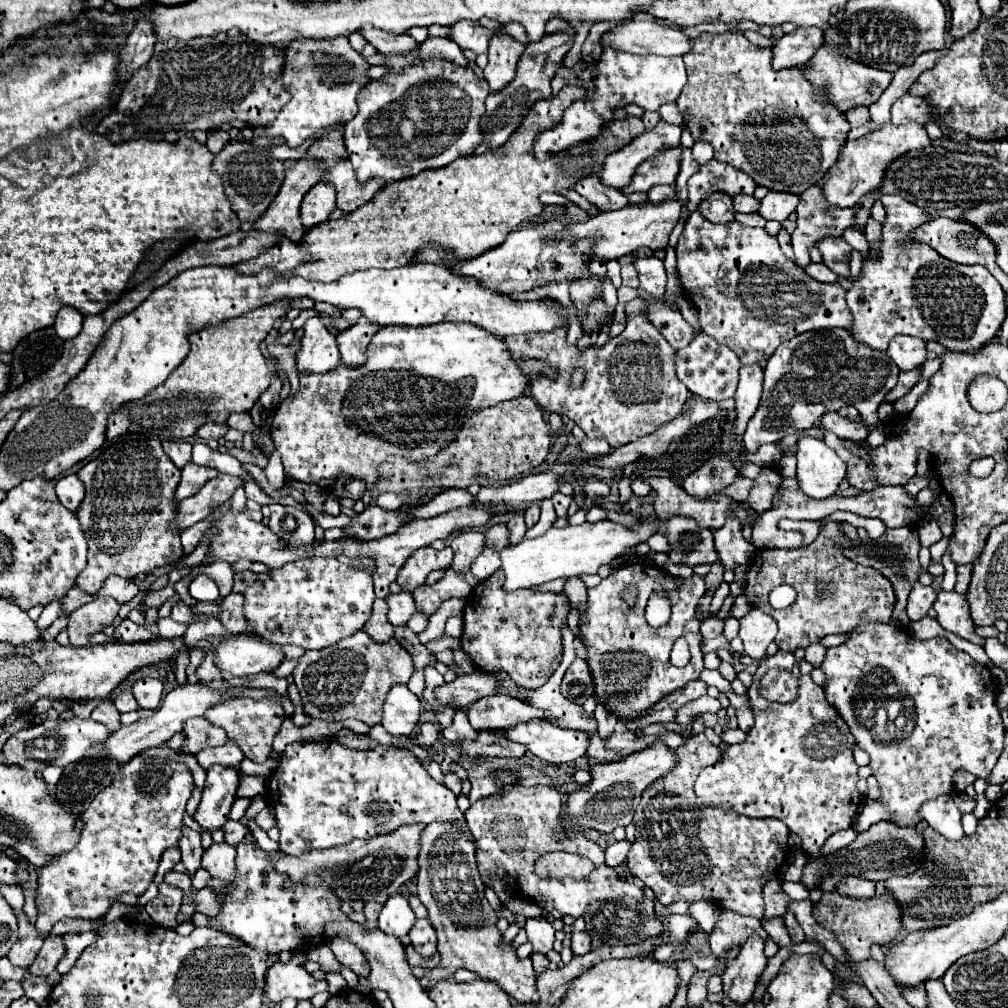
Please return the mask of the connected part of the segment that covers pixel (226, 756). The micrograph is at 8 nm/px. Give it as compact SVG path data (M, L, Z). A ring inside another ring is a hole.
M228 739L222 747L212 747L212 749L204 749L200 753L196 753L196 759L204 769L208 769L214 763L220 763L226 767L238 767L240 761L244 759L244 753L238 747L238 743Z

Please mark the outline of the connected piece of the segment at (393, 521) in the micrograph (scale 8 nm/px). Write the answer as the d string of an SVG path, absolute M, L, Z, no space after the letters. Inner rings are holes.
M368 505L366 511L356 515L354 521L344 529L344 535L354 535L358 539L370 541L370 539L390 535L398 531L398 527L404 527L410 521L412 519L408 517L408 513L402 513L400 509L388 511L378 505Z

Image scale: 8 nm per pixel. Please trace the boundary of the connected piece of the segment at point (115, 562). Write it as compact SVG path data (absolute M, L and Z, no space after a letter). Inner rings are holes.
M128 439L126 447L110 445L96 459L88 461L78 471L78 477L82 479L82 483L86 487L86 497L76 513L82 523L84 535L88 539L88 547L90 547L88 549L88 565L84 571L80 571L78 581L76 581L76 585L80 589L96 595L102 587L102 581L110 573L132 579L136 573L152 571L154 567L172 563L184 555L180 537L178 537L180 533L170 529L170 521L176 511L176 501L172 499L172 495L180 481L180 469L164 453L158 439Z

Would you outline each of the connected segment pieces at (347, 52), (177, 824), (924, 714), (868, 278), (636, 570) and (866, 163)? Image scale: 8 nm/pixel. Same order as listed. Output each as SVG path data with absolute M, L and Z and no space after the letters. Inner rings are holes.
M346 37L336 39L296 39L284 49L284 69L282 83L290 91L292 99L282 107L276 123L268 127L254 127L256 135L282 137L288 147L296 149L308 141L314 133L332 127L336 123L348 123L354 119L356 97L366 87L370 77L366 75L370 63L360 51L354 51Z
M152 747L134 755L130 761L122 763L114 773L110 785L96 795L90 803L90 809L82 813L82 833L80 841L74 849L50 857L48 863L42 865L38 871L38 897L36 897L36 929L38 933L50 933L52 925L64 917L82 917L82 919L96 919L104 917L116 899L122 893L142 895L150 883L154 881L160 857L166 849L176 847L182 835L182 819L186 813L186 801L194 791L194 779L190 769L184 763L184 753L180 749L170 747Z
M862 617L858 621L858 627L854 627L854 631L848 633L848 639L842 645L830 647L826 651L826 659L824 659L820 669L826 675L824 693L826 693L828 703L832 707L836 707L836 711L840 713L844 723L850 727L850 731L856 739L856 745L870 755L868 767L872 769L872 775L876 777L878 787L880 787L880 797L876 799L876 803L882 803L882 807L888 809L892 823L898 823L900 827L916 827L922 821L922 817L918 817L918 807L922 807L922 803L926 803L930 799L952 793L952 777L954 777L956 771L968 771L974 777L986 779L990 775L990 771L994 769L994 765L998 763L998 757L1000 757L1002 747L1004 747L1004 725L1002 725L1000 711L996 707L994 677L992 677L992 673L988 673L990 669L978 665L968 653L956 649L946 637L934 637L934 639L928 639L928 641L920 641L914 635L898 629L892 623L874 623L874 621L868 621L866 617Z
M882 195L886 221L878 257L862 259L862 271L846 291L846 303L854 317L848 329L858 343L886 351L888 341L902 333L936 341L950 351L972 351L990 341L1006 317L1006 301L1000 283L982 265L958 265L932 251L922 241L910 241L928 213L898 195Z
M632 563L620 569L614 569L602 583L594 589L588 589L588 603L578 625L576 637L584 641L586 647L586 663L590 667L594 679L594 699L604 705L610 713L616 715L618 721L636 721L650 707L654 707L666 695L672 695L688 681L700 677L704 667L702 663L702 635L700 621L694 617L698 599L704 595L704 579L692 575L690 579L682 579L680 589L676 587L676 579L660 571L656 565L648 563ZM628 587L636 587L636 605L628 607L622 599L622 593ZM652 593L668 593L672 603L672 617L664 627L650 627L644 619L644 607ZM684 637L690 645L690 663L686 667L674 667L670 663L670 651L676 639Z
M908 121L902 125L884 123L880 129L874 129L860 139L848 141L844 145L844 151L838 157L838 163L830 169L830 179L822 187L828 203L838 205L838 207L854 207L862 199L862 195L876 191L880 187L884 169L896 157L904 155L910 149L924 149L928 145L932 145L932 141L930 141L924 125L914 123L914 121Z

